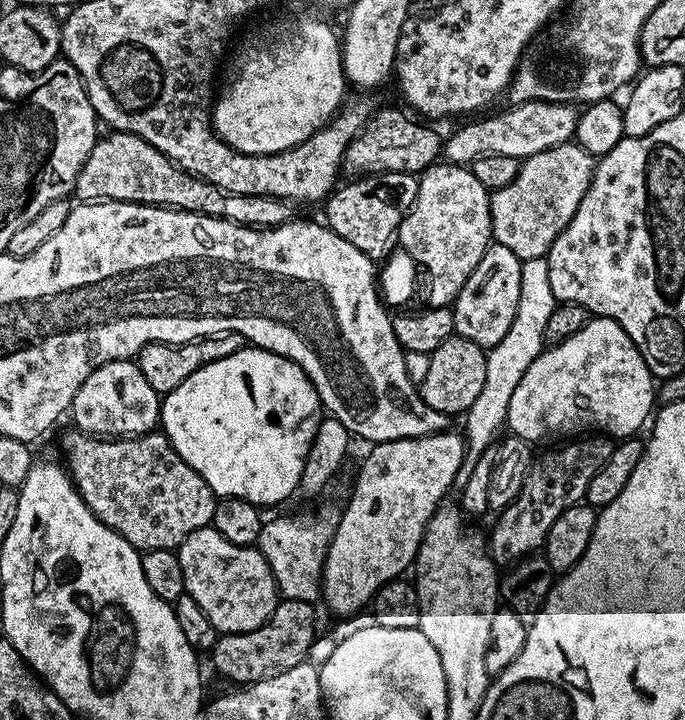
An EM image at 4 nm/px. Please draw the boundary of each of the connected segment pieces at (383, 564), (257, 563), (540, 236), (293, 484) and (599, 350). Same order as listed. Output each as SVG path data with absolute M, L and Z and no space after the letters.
M449 430L422 438L391 440L371 449L373 452L365 458L364 465L356 476L352 497L349 498L348 505L343 505L320 580L322 600L328 603L328 608L334 615L352 616L359 608L367 609L383 584L403 577L404 571L413 567L416 551L420 549L430 518L447 497L444 495L450 492L454 478L462 466L464 442L459 431Z
M209 526L187 536L178 549L184 575L184 591L202 606L217 633L249 632L272 617L278 603L274 574L256 546L226 542Z
M569 142L542 150L542 154L527 156L520 161L520 173L506 186L495 189L490 196L492 239L514 250L522 262L539 256L547 257L552 243L566 230L578 202L586 194L596 169L597 157L582 146Z
M240 346L228 356L203 364L182 386L167 393L160 405L159 427L173 450L209 484L217 497L233 496L265 506L297 491L302 466L321 419L320 396L297 364L264 348Z
M592 316L586 326L578 330L578 334L566 338L566 342L561 344L545 347L540 356L530 362L530 366L522 374L522 382L518 382L514 394L510 397L506 428L511 435L529 442L556 442L573 434L587 433L589 430L613 438L632 438L639 433L636 431L644 423L644 427L649 423L653 415L652 403L657 403L658 392L654 384L652 388L652 383L652 371L646 366L638 346L630 342L630 334L626 334L626 330L622 330L622 326L618 326L618 322L610 318Z

